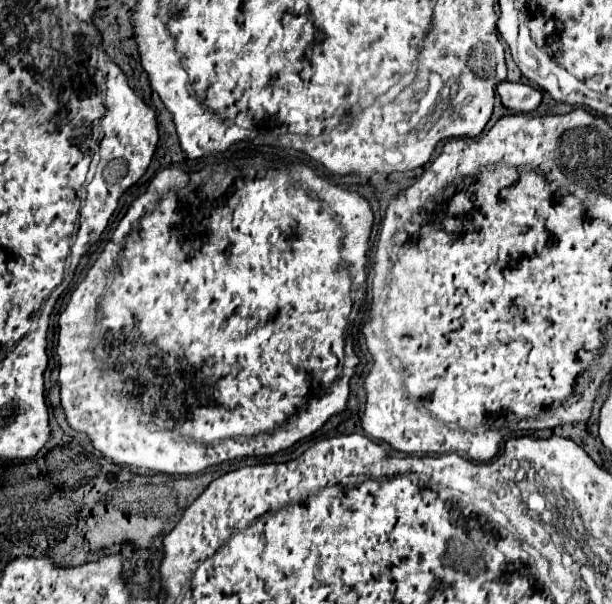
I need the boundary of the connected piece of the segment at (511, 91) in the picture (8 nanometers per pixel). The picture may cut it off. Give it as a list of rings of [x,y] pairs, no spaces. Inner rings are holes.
[[[502,81],[496,89],[502,99],[502,105],[516,113],[532,113],[542,103],[542,91],[534,89],[530,85]]]

